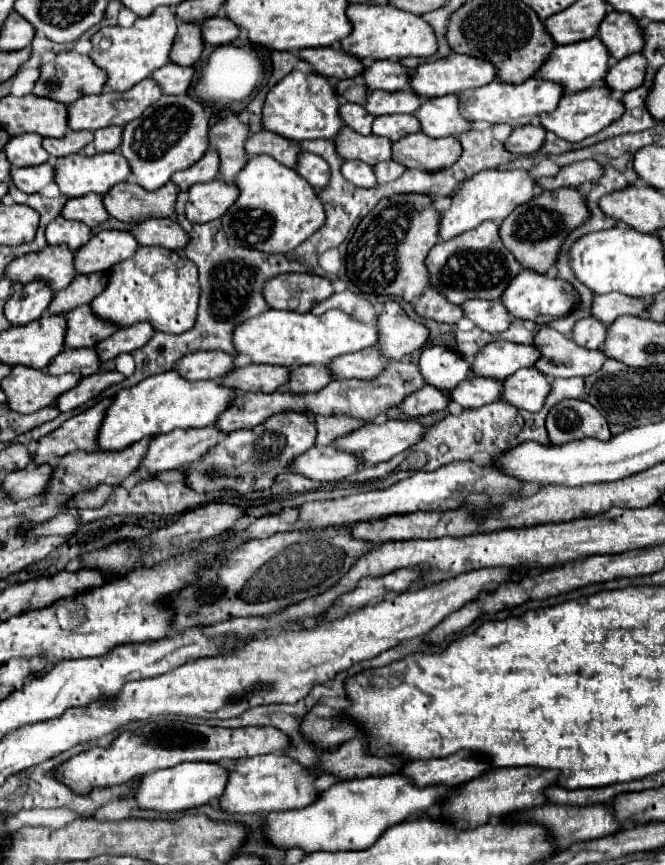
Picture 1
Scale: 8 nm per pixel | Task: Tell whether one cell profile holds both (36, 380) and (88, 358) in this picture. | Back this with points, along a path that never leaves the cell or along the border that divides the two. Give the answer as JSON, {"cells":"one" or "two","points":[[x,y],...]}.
{"cells":"two","points":[[46,370],[46,372],[49,373],[49,375],[57,376],[64,375],[65,373],[76,373],[78,374],[78,376],[80,376],[80,378]]}

